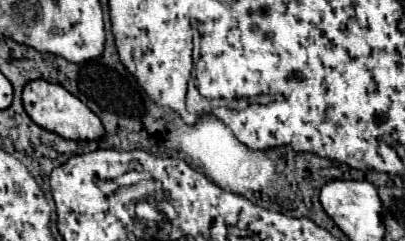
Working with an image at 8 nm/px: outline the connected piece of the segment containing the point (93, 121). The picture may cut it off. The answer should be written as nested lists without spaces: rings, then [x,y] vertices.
[[[43,79],[29,81],[23,89],[23,107],[25,107],[27,115],[39,127],[43,127],[47,131],[53,131],[53,133],[61,135],[63,139],[85,141],[85,139],[99,139],[105,133],[101,119],[85,103],[81,103],[75,95],[71,95],[69,91],[65,91],[57,83],[47,83]]]

